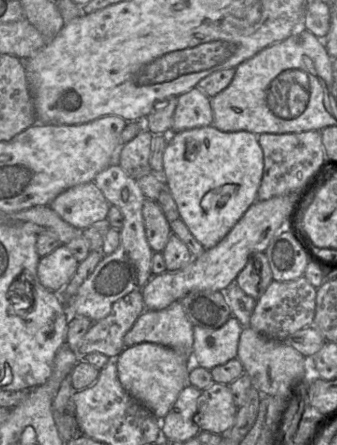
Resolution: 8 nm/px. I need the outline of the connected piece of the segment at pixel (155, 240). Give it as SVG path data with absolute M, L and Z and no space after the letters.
M148 198L143 202L142 215L149 246L154 252L162 252L172 235L169 221L160 206Z

